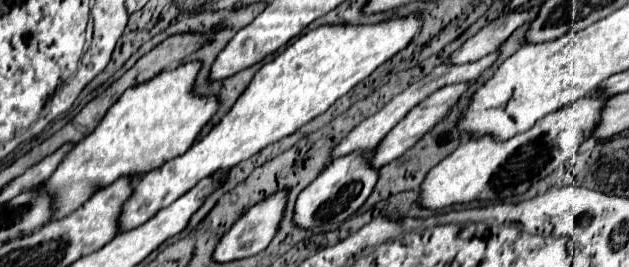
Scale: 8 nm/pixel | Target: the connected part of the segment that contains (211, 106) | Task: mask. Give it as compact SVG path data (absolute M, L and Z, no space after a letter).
M187 62L175 70L165 70L153 80L127 90L117 104L109 108L99 126L61 160L55 174L39 184L39 188L43 188L53 200L51 220L69 216L97 190L113 184L117 178L141 178L163 166L167 160L187 152L205 122L209 122L219 108L219 100L215 96L195 96L191 92L191 84L199 68L199 62Z

